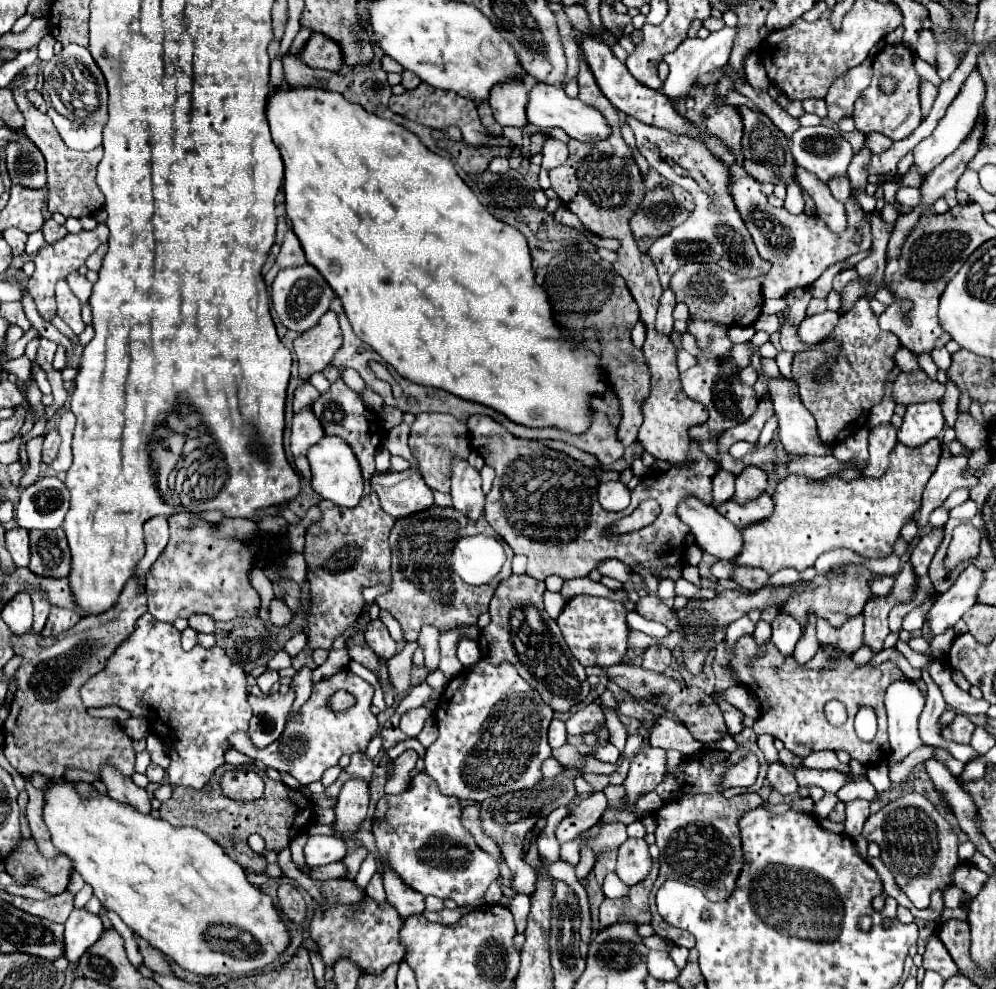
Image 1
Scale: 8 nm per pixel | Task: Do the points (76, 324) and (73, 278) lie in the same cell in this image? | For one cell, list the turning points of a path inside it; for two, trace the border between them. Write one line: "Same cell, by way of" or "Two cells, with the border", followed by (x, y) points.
Two cells, with the border (66, 280), (72, 293), (83, 304)

